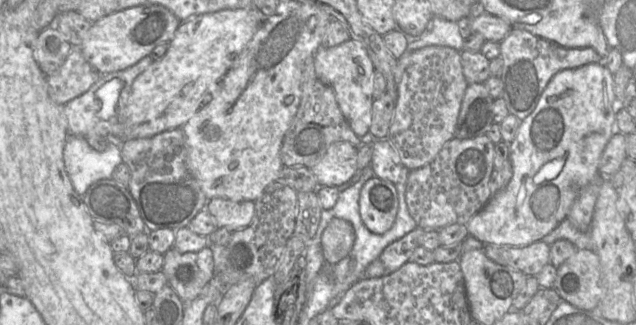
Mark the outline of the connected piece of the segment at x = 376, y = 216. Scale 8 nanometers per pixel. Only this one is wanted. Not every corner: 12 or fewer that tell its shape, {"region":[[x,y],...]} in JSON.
{"region":[[374,176],[363,185],[359,213],[372,233],[395,222],[398,193]]}

